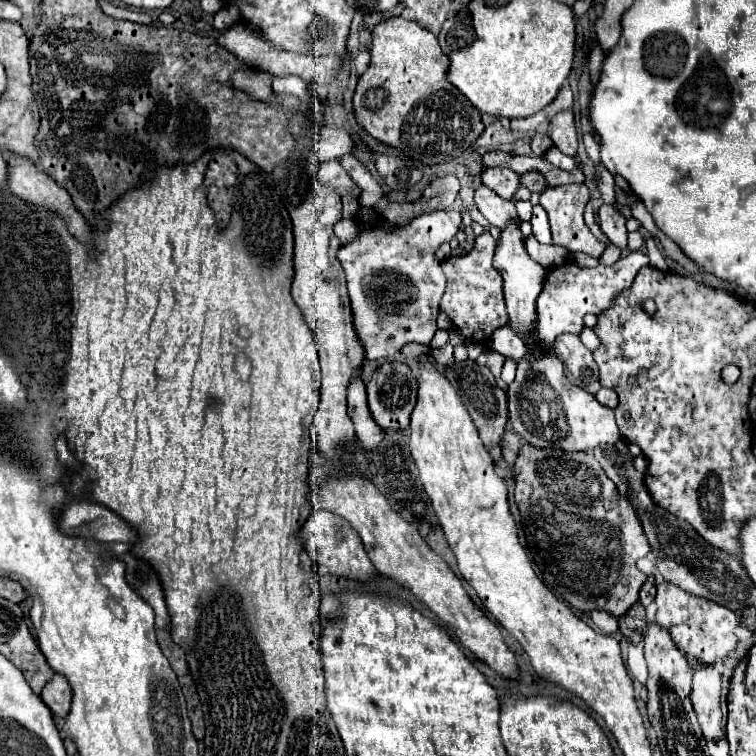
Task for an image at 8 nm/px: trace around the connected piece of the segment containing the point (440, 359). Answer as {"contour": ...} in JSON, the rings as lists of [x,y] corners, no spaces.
{"contour":[[[446,343],[444,347],[440,347],[440,349],[436,349],[434,351],[434,359],[436,359],[436,363],[438,365],[452,365],[452,361],[454,361],[454,347],[450,345],[450,343]]]}

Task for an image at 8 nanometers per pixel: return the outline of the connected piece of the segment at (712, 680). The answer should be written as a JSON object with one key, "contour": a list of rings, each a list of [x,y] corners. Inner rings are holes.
{"contour":[[[696,665],[692,681],[692,705],[700,721],[700,729],[706,741],[726,741],[722,729],[722,711],[720,711],[720,673],[714,667]]]}

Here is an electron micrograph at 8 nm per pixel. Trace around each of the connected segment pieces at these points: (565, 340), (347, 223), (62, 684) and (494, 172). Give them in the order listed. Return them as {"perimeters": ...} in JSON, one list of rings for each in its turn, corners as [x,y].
{"perimeters":[[[[564,333],[554,341],[554,355],[564,363],[568,373],[578,381],[598,381],[598,365],[578,335]]],[[[341,220],[334,225],[334,233],[340,240],[342,245],[354,241],[358,235],[360,235],[360,225],[354,220]]],[[[54,675],[52,681],[42,689],[40,697],[48,705],[52,715],[56,715],[58,719],[64,719],[68,715],[72,691],[70,691],[68,681],[62,675]]],[[[484,169],[482,173],[482,183],[496,191],[504,199],[512,199],[516,189],[520,187],[520,175],[514,173],[512,169]]]]}

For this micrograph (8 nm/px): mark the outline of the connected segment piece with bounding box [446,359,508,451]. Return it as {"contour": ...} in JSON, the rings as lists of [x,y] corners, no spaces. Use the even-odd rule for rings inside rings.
{"contour":[[[466,359],[460,365],[448,367],[446,377],[450,379],[450,383],[458,391],[464,407],[468,409],[468,413],[470,413],[470,417],[472,417],[478,433],[480,433],[480,439],[482,439],[484,447],[488,451],[500,447],[502,437],[506,433],[506,425],[508,425],[508,405],[506,405],[506,393],[502,389],[498,389],[496,379],[490,373],[490,369],[488,367],[478,367],[476,361]]]}

